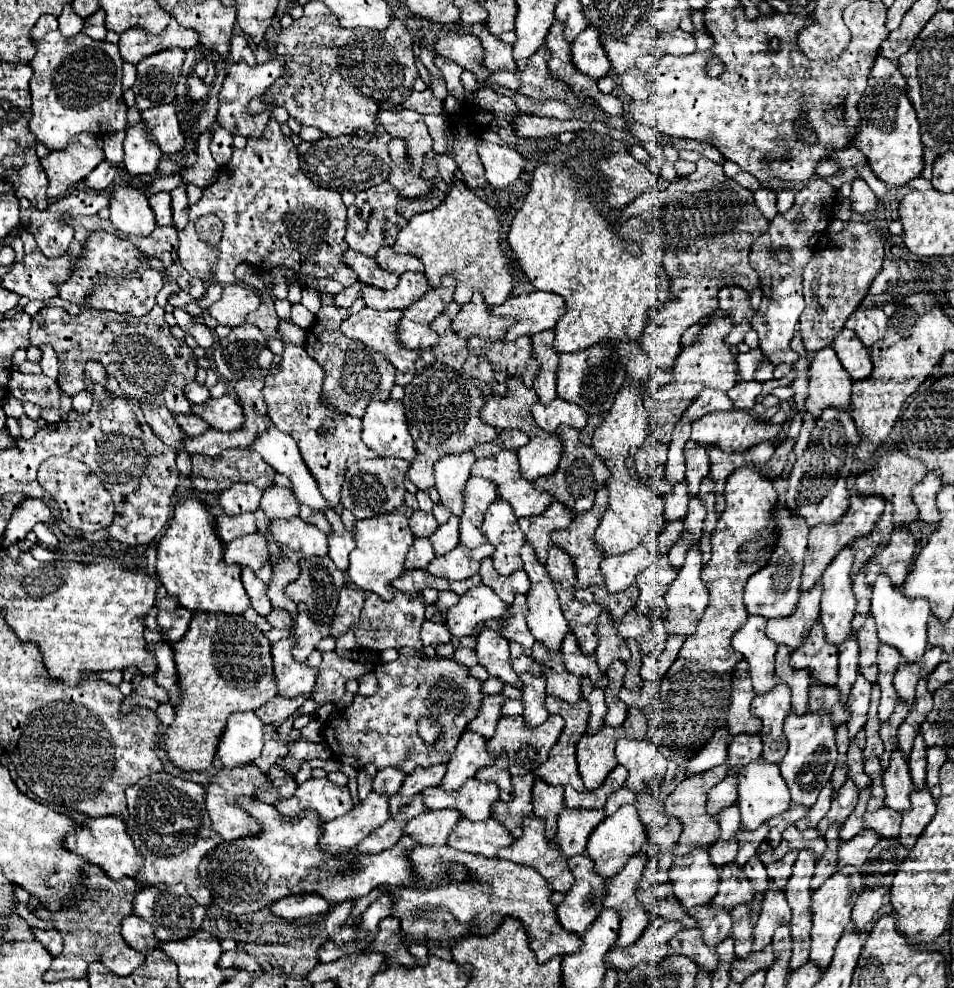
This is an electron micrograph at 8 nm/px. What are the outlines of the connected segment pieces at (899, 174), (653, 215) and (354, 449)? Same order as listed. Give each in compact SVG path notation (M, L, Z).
M882 56L876 58L868 76L868 88L858 100L858 114L860 126L858 134L854 136L854 146L866 156L876 178L888 186L904 186L912 178L918 178L924 168L920 124L906 96L906 78L900 74L894 62Z
M700 158L698 168L692 176L684 178L682 182L672 184L668 190L646 192L646 194L634 198L620 212L618 224L622 226L622 222L626 222L628 218L642 218L656 230L656 234L660 236L660 240L664 244L664 252L666 252L664 266L666 266L666 272L672 278L672 300L670 300L670 304L664 310L658 310L656 322L646 324L646 328L642 330L642 338L638 340L640 348L648 356L678 356L680 350L682 350L680 338L682 338L684 330L688 326L696 324L700 318L716 312L718 290L722 286L742 286L746 292L760 286L758 274L748 264L748 254L750 254L752 242L768 230L768 220L756 208L752 192L742 188L734 180L726 178L720 164L710 162L708 158Z
M260 292L260 294L262 294L262 306L258 306L258 310L254 310L254 314L250 314L248 322L258 326L262 330L262 334L266 334L266 338L278 338L284 342L280 372L264 378L262 394L264 394L264 402L268 406L268 418L276 424L276 428L280 432L286 432L296 440L300 454L304 458L304 464L308 466L310 474L314 474L322 496L334 508L340 502L340 488L342 488L346 470L352 464L356 464L358 460L374 458L376 454L370 448L366 448L364 442L360 440L360 430L362 430L360 418L340 414L322 402L324 372L306 354L304 346L294 346L292 342L284 340L278 334L280 318L276 316L274 300L266 292Z

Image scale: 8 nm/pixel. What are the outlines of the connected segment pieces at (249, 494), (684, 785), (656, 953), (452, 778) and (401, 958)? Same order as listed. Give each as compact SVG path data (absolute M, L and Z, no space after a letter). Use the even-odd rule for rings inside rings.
M234 484L220 494L218 502L228 516L238 516L244 512L254 512L260 504L260 498L262 490L258 490L254 484Z
M722 764L714 770L708 770L706 774L696 774L696 776L688 776L686 780L682 780L672 794L668 794L664 798L664 810L668 816L674 816L682 822L682 836L678 838L678 844L674 846L674 856L684 856L690 850L698 848L698 846L712 846L718 838L720 838L720 826L716 822L716 818L706 814L706 798L708 792L728 774L728 768Z
M664 922L658 928L656 924L648 926L632 946L624 950L610 950L610 954L606 954L606 966L628 972L642 962L662 962L662 958L668 956L668 940L680 928L682 926L678 922Z
M464 732L460 742L456 744L454 754L448 760L448 770L442 780L442 790L454 792L468 778L474 778L480 768L492 766L494 758L486 752L486 740L474 732Z
M390 916L380 922L374 946L370 946L370 950L382 950L382 954L386 954L386 960L394 958L394 962L398 962L404 968L412 968L416 964L416 958L410 956L408 948L402 944L400 922Z

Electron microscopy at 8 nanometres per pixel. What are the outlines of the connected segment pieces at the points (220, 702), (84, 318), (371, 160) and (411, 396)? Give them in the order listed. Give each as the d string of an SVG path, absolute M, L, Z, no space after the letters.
M198 612L192 616L192 622L184 638L178 640L178 644L174 644L172 650L174 662L178 666L178 686L182 688L182 700L174 708L174 722L158 738L158 746L164 748L172 764L182 770L212 770L218 738L222 734L222 728L226 726L228 714L240 710L256 710L276 696L270 642L244 616Z
M44 308L32 318L30 346L50 344L56 350L60 362L58 382L70 397L86 390L91 393L93 402L104 406L110 402L110 394L103 387L84 383L86 362L96 360L104 364L106 372L112 374L120 382L122 390L132 398L144 404L162 404L172 414L190 414L190 404L184 398L182 388L196 376L196 358L192 348L176 340L168 330L170 328L164 322L164 308L154 308L154 312L142 318L122 318L122 314L92 308L84 308L80 316L70 316L62 308Z
M382 132L372 138L338 136L338 138L322 138L316 142L302 142L298 146L300 168L316 186L322 186L326 190L334 190L340 194L346 190L358 194L386 180L390 172L390 156L388 156L390 140L392 136Z
M424 370L414 376L406 386L406 396L402 398L408 430L414 438L416 460L408 468L408 478L418 490L434 486L432 466L438 458L446 454L468 452L474 444L494 442L498 430L480 420L480 408L484 406L484 394L474 384L474 380L464 378L454 370Z

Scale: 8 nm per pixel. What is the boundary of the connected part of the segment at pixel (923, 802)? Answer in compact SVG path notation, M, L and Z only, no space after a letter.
M928 788L914 790L910 800L912 800L912 808L902 814L902 826L900 826L900 836L898 836L900 844L906 848L912 848L916 844L916 840L920 838L920 834L924 832L924 828L936 814L936 804Z

